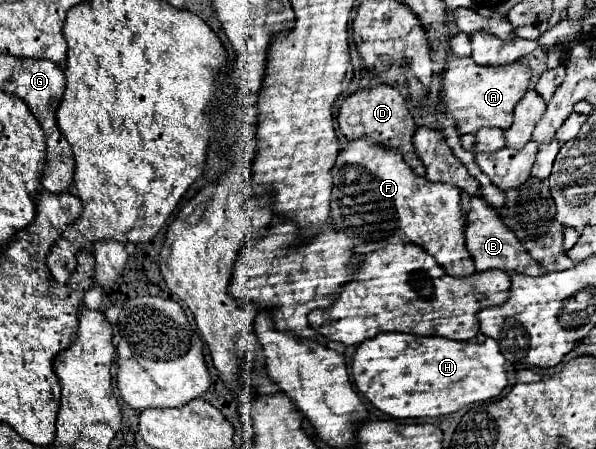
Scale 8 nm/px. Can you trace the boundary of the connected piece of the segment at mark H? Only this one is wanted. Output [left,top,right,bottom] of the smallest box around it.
[351,332,507,418]

